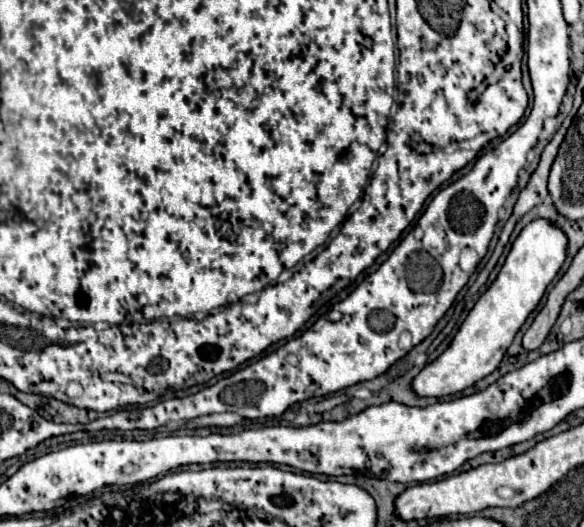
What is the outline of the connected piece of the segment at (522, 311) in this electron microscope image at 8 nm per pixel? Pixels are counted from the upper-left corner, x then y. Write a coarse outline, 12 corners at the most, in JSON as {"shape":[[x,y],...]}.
{"shape":[[530,222],[446,348],[414,378],[450,396],[494,372],[566,260]]}

